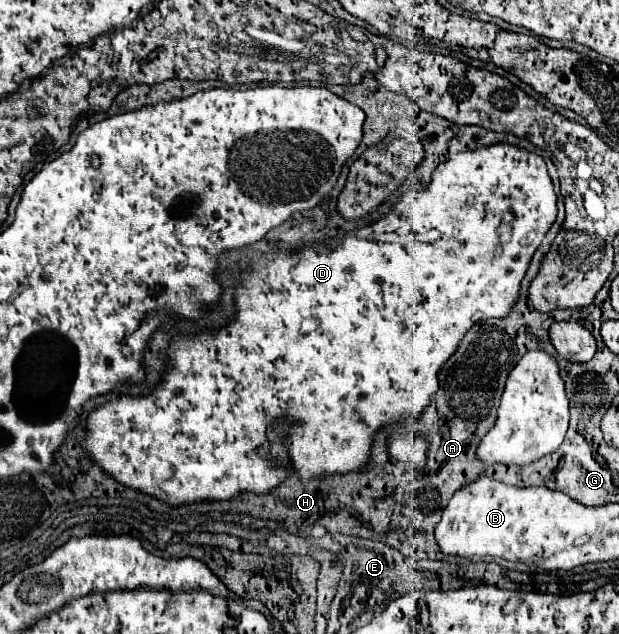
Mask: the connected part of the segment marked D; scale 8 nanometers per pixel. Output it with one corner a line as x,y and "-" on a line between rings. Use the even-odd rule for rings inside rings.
494,144
494,146
478,148
478,150
474,150
474,152
454,154
454,156
450,156
450,160
448,160
446,164
440,164
440,168
434,170
434,176
432,176
432,182
430,182
428,188
424,188
424,190
420,190
420,192
406,192
406,194
402,196
402,200
392,208
392,212
390,212
388,216
380,218
378,222
374,222
374,224
370,224
370,226
364,226
364,228
354,230
354,232
348,232
348,234
339,234
336,238
327,240
326,242
314,243
310,246
303,247
300,254
292,254
292,256
288,256
288,254
266,254
266,256
252,254
250,272
248,272
248,274
240,274
242,286
238,286
238,288
236,288
236,294
234,294
234,296
236,296
236,320
234,320
232,324
228,324
224,330
218,330
216,334
176,336
176,338
172,340
170,350
168,350
168,356
170,356
170,360
172,360
172,368
170,368
170,372
164,376
164,382
162,382
150,396
146,396
146,398
128,398
128,396
124,396
124,398
120,398
120,400
112,400
112,402
108,402
108,404
92,410
90,416
88,416
88,436
86,436
86,440
84,440
84,448
88,450
88,454
92,456
92,460
98,462
98,464
100,464
108,474
112,474
120,484
130,486
130,488
136,488
136,490
140,490
140,492
144,492
144,494
150,494
150,496
154,496
154,498
158,498
158,500
162,500
162,502
166,502
166,504
170,504
170,506
180,506
180,504
186,504
186,502
190,504
190,502
198,502
198,500
230,500
230,498
234,498
234,496
240,494
240,492
266,494
266,492
270,492
276,484
280,484
280,482
284,480
284,472
272,468
272,464
270,464
270,460
268,460
270,454
268,454
268,440
266,440
266,426
268,426
270,422
278,420
278,418
286,418
286,420
296,420
296,422
298,422
296,426
290,428
290,436
288,436
288,440
286,440
286,446
288,446
288,450
290,450
292,464
294,464
294,468
300,472
302,478
312,478
312,476
320,476
320,474
346,474
346,472
358,470
358,468
364,466
364,462
366,462
366,458
368,458
368,454
370,454
372,434
374,434
378,428
382,428
382,426
388,424
388,422
402,420
404,416
418,418
418,416
422,414
424,406
428,404
428,398
438,390
438,370
442,368
442,364
446,362
446,358
450,358
450,356
454,354
454,348
458,346
458,340
472,328
472,324
478,322
478,318
480,318
480,320
492,318
492,316
498,318
498,316
506,316
506,314
510,312
512,304
514,304
516,298
518,298
520,280
524,278
524,274
526,274
526,270
528,270
530,258
532,258
532,254
536,252
536,248
540,246
540,240
542,240
542,238
546,236
546,232
550,230
554,218
556,218
556,194
554,194
554,186
552,186
552,180
550,180
550,176
548,176
548,168
546,168
546,162
544,162
542,156
538,156
538,154
534,154
534,152
528,152
528,150
524,150
524,148
512,146
512,144
-
388,318
392,318
392,324
396,324
396,322
394,322
396,318
412,318
412,336
410,336
410,326
408,326
408,330
402,326
402,332
400,332
400,336
398,336
396,328
394,328
394,326
392,326
392,328
388,326
388,324
390,324

